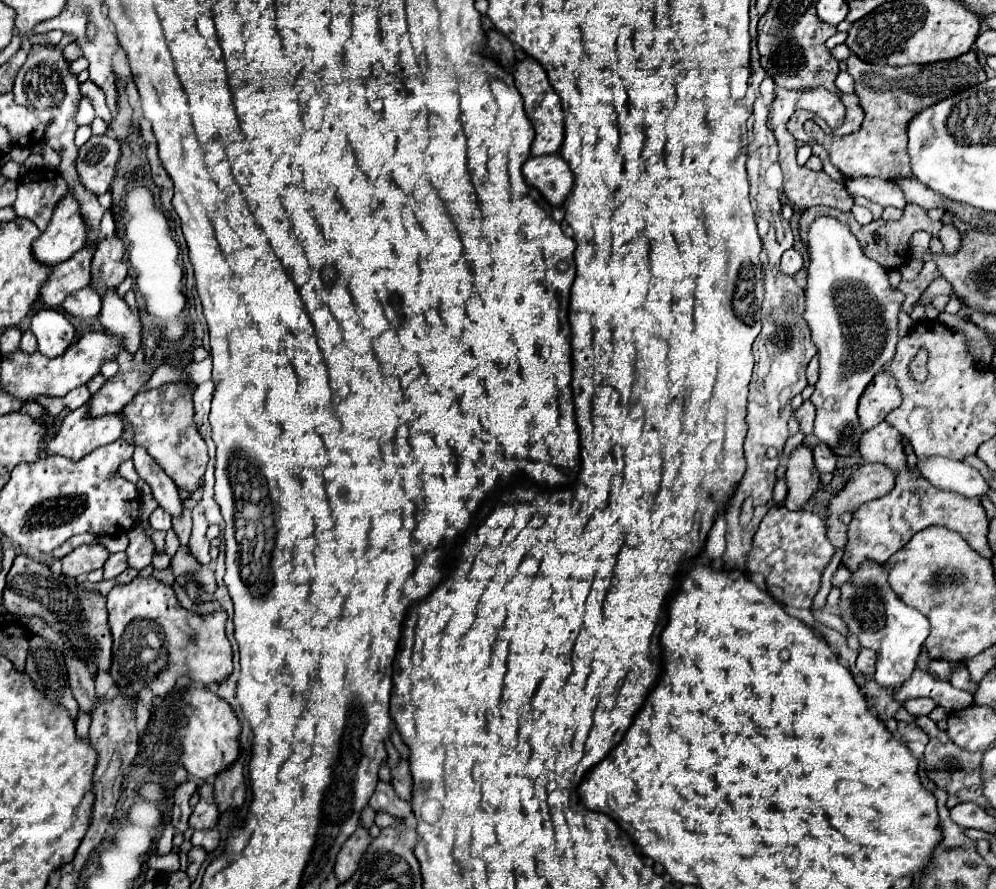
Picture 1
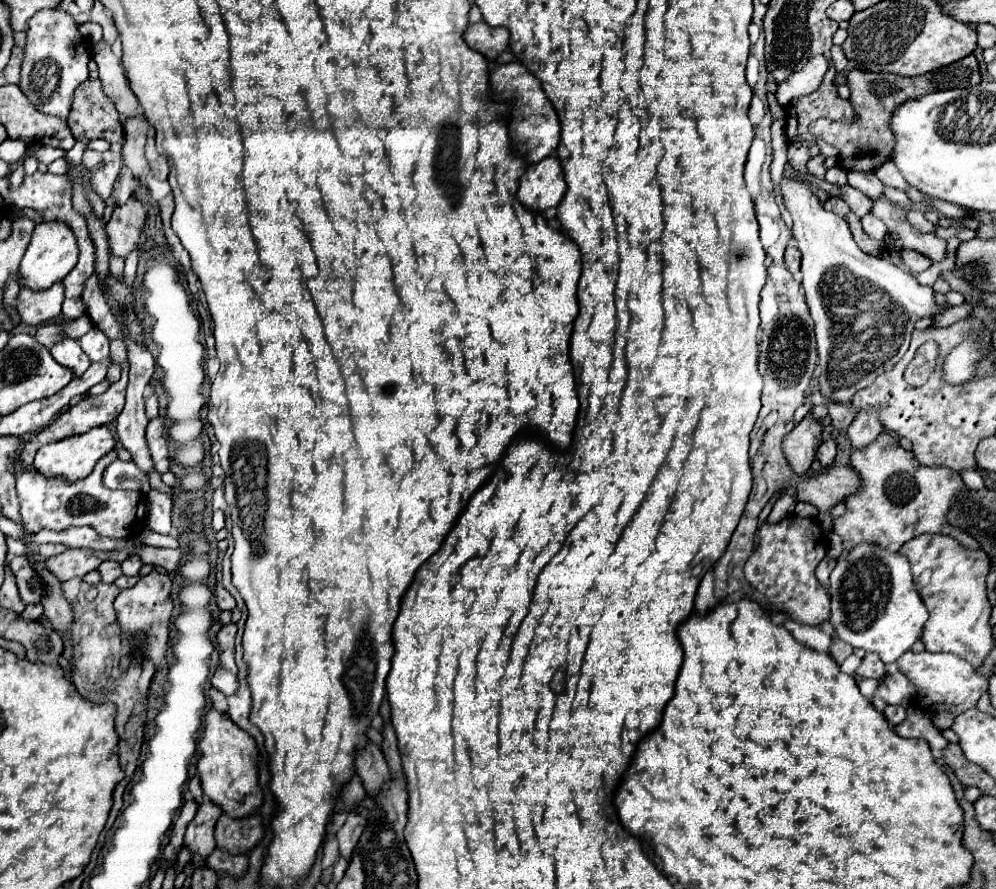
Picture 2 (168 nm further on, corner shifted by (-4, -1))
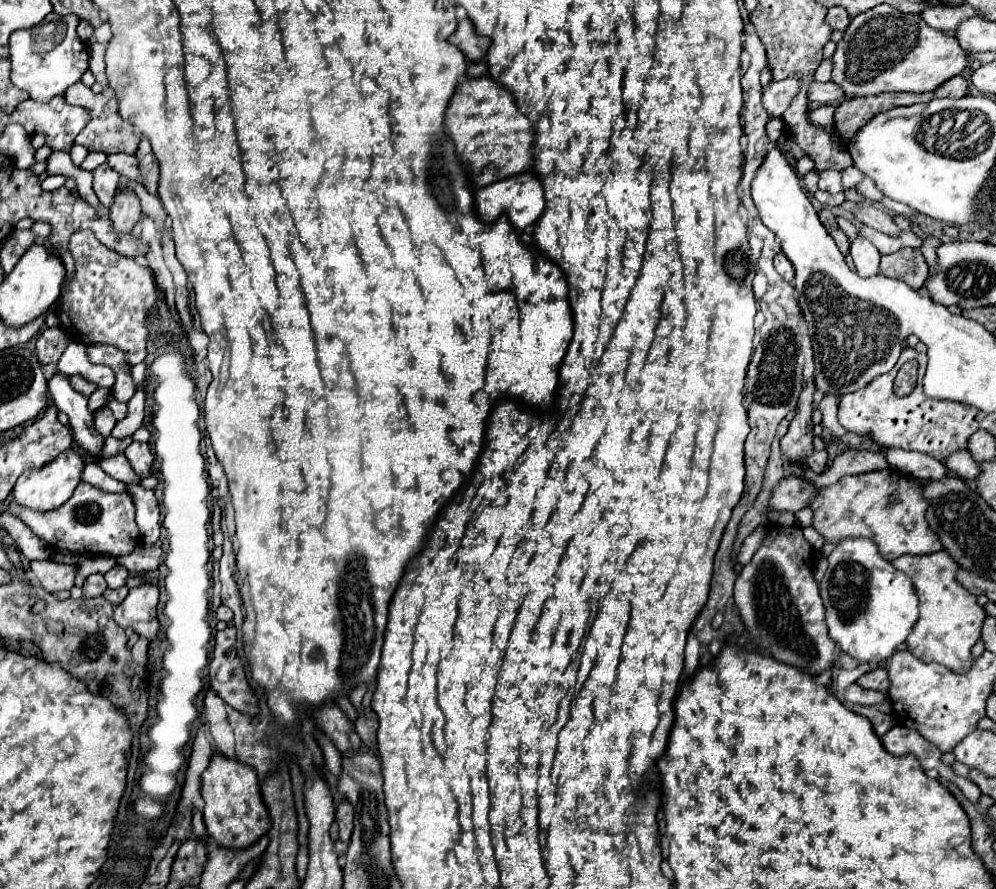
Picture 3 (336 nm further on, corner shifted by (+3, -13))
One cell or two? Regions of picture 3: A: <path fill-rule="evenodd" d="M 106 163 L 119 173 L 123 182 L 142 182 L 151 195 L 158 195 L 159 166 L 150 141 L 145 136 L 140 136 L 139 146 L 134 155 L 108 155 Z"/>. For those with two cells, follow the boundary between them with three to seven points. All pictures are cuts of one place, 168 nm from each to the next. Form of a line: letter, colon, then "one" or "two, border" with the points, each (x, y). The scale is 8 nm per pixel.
A: two, border (134, 155), (138, 168), (142, 181)

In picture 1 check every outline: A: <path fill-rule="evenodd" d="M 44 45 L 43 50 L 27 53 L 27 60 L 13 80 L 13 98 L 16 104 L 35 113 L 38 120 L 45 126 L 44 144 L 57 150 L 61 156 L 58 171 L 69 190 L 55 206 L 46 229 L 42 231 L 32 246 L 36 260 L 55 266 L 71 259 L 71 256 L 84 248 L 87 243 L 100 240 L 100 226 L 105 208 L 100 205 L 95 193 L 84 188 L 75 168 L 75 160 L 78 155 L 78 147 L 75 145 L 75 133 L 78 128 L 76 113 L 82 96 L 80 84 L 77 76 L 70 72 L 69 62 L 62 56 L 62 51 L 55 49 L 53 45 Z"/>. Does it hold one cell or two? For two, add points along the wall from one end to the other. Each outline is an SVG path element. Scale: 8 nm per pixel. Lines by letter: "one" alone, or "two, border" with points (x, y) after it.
A: two, border (70, 188), (72, 195), (79, 204), (79, 211), (85, 221), (87, 242)

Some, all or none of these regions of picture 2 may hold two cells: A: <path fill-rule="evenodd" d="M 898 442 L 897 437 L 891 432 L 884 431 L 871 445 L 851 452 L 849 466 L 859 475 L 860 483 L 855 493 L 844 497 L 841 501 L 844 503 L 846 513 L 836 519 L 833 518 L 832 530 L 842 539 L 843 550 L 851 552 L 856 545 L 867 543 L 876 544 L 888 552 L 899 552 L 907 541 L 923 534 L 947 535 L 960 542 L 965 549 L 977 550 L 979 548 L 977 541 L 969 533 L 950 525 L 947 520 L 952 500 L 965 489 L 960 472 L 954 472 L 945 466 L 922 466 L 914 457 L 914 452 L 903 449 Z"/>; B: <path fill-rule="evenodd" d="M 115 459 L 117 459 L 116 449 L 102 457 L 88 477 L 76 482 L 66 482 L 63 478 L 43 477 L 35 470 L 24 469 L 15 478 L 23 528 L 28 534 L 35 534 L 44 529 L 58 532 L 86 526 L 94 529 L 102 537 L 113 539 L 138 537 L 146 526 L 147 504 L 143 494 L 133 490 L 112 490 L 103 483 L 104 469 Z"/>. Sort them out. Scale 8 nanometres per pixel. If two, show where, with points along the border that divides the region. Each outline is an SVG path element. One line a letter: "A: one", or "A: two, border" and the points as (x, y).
A: one
B: one

